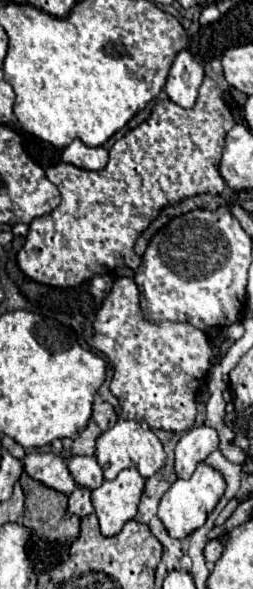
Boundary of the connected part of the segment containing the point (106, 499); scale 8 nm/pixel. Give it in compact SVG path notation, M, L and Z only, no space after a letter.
M128 468L114 480L106 480L100 488L92 490L92 504L104 536L116 536L122 526L136 516L144 484L146 478L142 478L136 468Z

